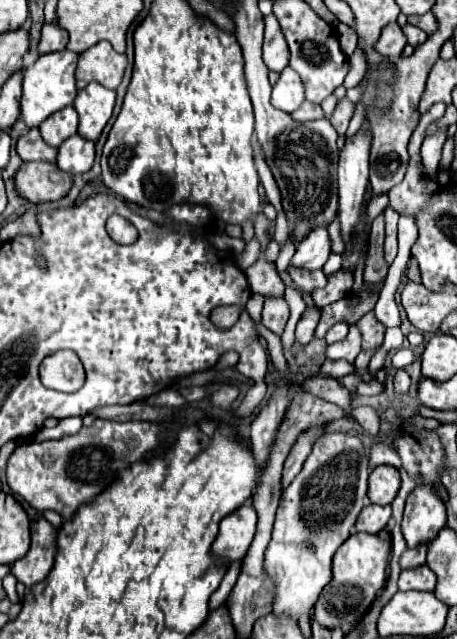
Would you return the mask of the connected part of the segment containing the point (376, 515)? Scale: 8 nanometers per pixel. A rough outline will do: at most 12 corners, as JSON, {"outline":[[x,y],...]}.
{"outline":[[391,506],[361,510],[355,530],[377,534],[391,518]]}

